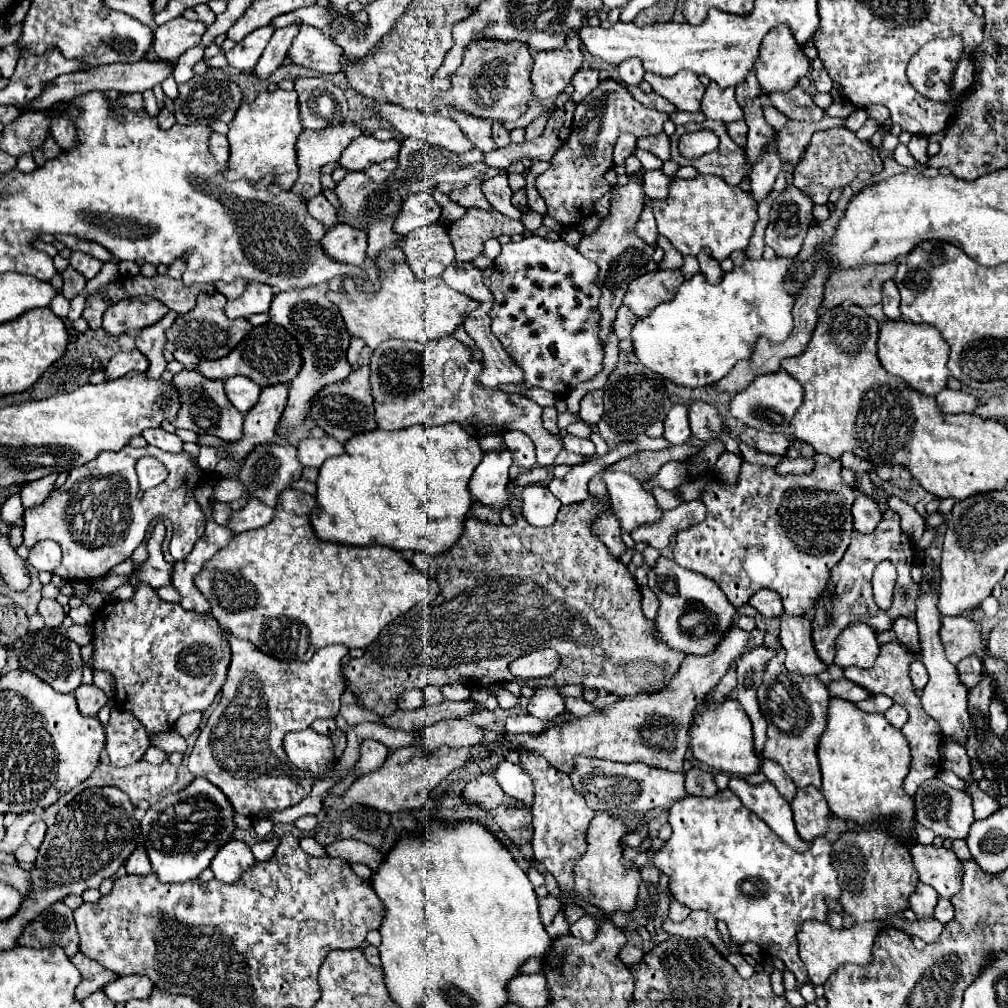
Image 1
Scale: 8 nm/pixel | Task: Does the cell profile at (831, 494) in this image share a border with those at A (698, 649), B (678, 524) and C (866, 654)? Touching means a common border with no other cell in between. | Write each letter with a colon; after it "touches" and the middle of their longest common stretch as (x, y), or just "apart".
A: touches (709, 578)
B: touches (695, 523)
C: apart

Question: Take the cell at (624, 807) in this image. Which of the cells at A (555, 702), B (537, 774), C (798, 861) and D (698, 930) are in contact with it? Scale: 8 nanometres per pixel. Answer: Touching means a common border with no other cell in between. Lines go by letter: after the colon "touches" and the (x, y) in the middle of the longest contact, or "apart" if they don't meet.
A: apart
B: touches (580, 794)
C: touches (675, 801)
D: apart

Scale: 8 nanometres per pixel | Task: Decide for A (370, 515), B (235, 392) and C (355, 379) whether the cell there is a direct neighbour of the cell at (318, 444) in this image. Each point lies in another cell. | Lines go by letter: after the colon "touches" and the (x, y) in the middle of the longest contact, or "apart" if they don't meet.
A: touches (332, 456)
B: apart
C: touches (335, 439)

